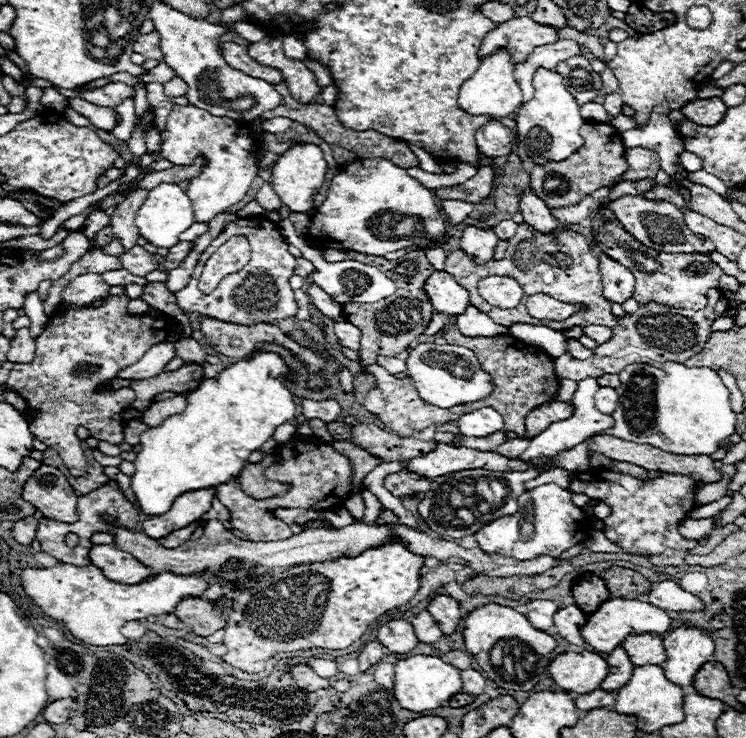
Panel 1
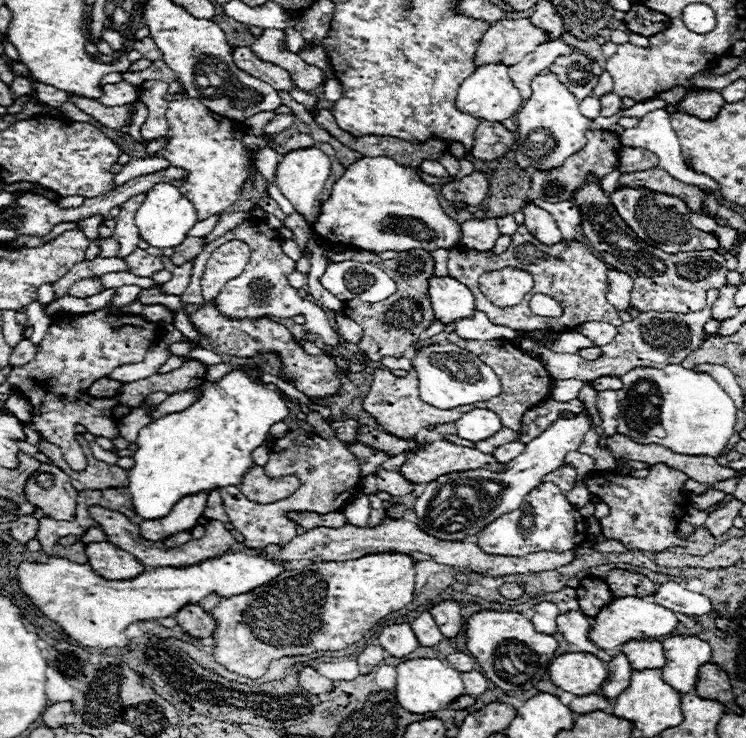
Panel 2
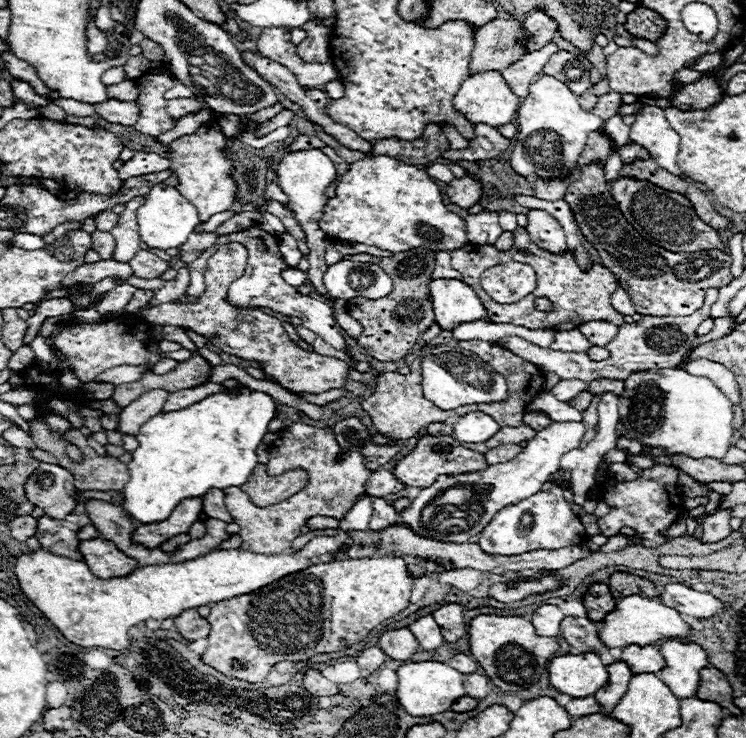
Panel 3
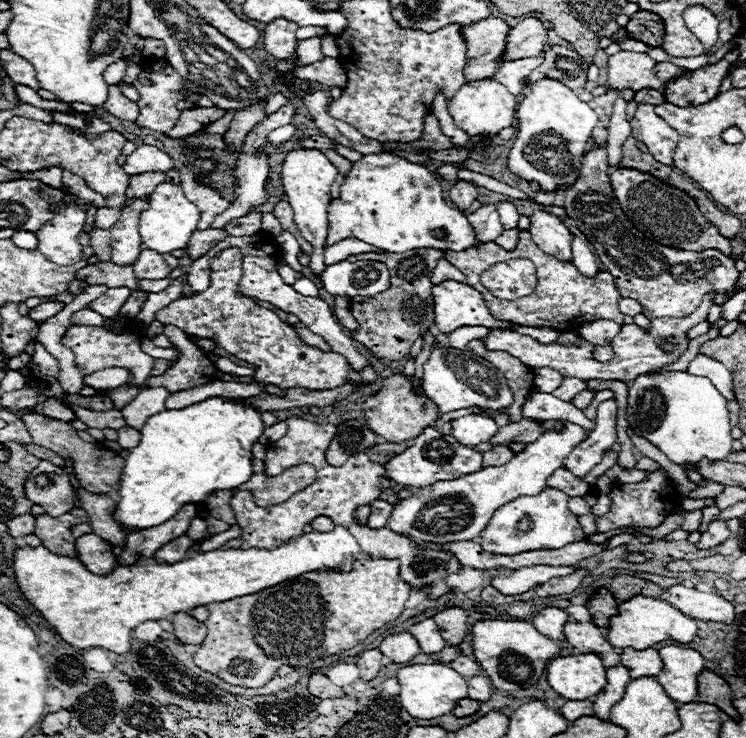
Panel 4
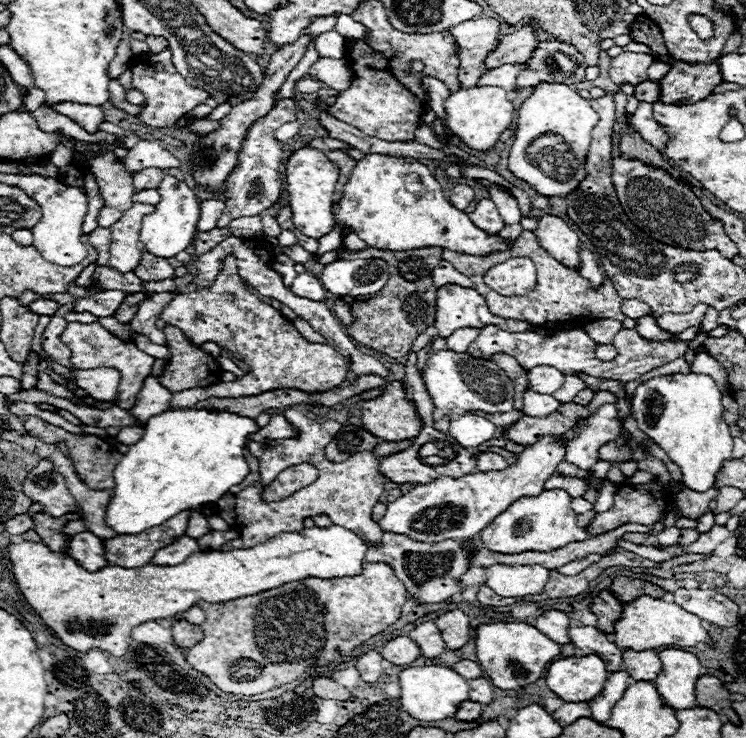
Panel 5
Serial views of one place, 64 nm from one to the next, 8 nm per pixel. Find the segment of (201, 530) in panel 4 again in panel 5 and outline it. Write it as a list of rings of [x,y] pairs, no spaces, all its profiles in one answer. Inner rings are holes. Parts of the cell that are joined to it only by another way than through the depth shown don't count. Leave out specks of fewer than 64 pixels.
[[[192,512],[190,520],[188,520],[188,530],[186,530],[186,536],[192,536],[194,540],[198,540],[200,536],[208,534],[210,532],[210,526],[206,522],[206,518],[200,514],[200,512]]]

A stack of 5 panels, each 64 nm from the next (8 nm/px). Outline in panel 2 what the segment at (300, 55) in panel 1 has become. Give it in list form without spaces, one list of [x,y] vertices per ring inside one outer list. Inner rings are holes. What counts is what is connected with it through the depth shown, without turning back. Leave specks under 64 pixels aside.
[[[286,28],[284,34],[286,35],[286,45],[288,50],[300,54],[300,50],[302,50],[302,46],[304,46],[302,34],[300,34],[298,30],[294,30],[294,28]]]

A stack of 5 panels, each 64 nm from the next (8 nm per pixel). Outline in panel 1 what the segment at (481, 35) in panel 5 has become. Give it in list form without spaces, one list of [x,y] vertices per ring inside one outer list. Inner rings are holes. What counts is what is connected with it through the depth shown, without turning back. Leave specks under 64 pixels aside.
[[[514,18],[498,24],[482,40],[480,58],[486,58],[496,48],[510,48],[516,62],[524,62],[538,46],[554,44],[558,40],[558,30],[552,26],[536,24],[532,18]]]

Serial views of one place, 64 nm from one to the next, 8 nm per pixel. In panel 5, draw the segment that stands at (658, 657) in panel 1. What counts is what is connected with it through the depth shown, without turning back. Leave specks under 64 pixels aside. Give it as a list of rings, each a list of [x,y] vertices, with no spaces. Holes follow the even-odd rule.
[[[624,650],[622,662],[634,680],[654,680],[662,670],[662,662],[654,650]]]

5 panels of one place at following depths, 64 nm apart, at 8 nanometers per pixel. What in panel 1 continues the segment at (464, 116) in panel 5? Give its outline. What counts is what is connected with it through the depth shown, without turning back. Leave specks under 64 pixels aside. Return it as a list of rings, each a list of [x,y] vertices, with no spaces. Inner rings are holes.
[[[498,48],[492,52],[492,56],[484,58],[480,68],[462,84],[458,104],[462,110],[470,114],[480,116],[492,116],[492,118],[504,118],[512,112],[516,112],[522,106],[522,90],[514,78],[514,62],[506,48]]]

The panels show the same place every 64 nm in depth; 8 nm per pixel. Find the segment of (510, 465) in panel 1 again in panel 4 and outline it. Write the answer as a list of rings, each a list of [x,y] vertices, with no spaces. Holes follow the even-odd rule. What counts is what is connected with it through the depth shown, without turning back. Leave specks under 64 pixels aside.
[[[432,426],[424,428],[424,432],[416,438],[416,444],[408,450],[404,450],[402,454],[394,456],[390,462],[384,464],[384,470],[386,474],[396,482],[396,484],[402,484],[402,486],[414,486],[414,488],[424,488],[424,486],[430,486],[434,484],[436,480],[454,480],[454,478],[460,478],[464,474],[472,474],[472,472],[478,472],[482,468],[482,454],[468,448],[468,446],[462,446],[456,438],[452,436],[446,436],[438,430],[434,430]],[[426,446],[432,448],[434,452],[438,452],[440,456],[438,458],[430,458],[428,452],[426,452]]]

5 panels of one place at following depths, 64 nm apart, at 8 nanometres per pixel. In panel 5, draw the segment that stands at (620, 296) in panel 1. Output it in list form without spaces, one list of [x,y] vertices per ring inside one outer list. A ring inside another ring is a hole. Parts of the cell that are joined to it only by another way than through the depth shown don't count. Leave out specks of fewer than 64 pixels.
[[[624,300],[622,302],[622,312],[628,316],[628,318],[640,318],[640,316],[646,316],[650,312],[650,308],[644,304],[644,302],[634,302],[634,300]]]

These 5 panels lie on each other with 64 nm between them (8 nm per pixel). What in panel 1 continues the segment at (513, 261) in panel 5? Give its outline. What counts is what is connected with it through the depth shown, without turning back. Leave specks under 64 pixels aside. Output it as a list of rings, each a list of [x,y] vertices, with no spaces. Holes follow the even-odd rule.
[[[488,276],[480,280],[480,296],[498,308],[512,308],[522,300],[522,288],[514,278]]]

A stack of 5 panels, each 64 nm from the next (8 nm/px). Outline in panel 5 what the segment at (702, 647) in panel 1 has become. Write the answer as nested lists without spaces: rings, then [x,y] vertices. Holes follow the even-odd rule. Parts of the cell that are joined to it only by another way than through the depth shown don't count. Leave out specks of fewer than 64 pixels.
[[[666,648],[660,652],[662,672],[654,680],[660,696],[674,710],[696,706],[696,680],[700,676],[702,664],[696,654]]]

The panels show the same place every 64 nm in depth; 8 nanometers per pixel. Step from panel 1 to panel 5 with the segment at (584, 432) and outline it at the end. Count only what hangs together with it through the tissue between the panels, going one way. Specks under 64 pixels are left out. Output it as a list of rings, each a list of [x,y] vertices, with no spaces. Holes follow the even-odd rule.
[[[544,436],[518,454],[516,462],[500,472],[474,472],[462,478],[438,478],[430,484],[414,486],[408,494],[388,504],[380,528],[406,534],[412,540],[436,544],[442,540],[470,540],[478,536],[500,512],[522,496],[538,496],[544,482],[556,472],[566,456],[566,446],[556,436]]]

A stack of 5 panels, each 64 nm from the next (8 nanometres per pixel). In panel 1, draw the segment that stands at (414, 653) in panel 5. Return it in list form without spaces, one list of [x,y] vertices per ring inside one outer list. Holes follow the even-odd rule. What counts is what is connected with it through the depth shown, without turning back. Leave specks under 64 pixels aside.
[[[390,620],[378,630],[378,642],[390,652],[406,654],[418,644],[418,638],[408,620]]]

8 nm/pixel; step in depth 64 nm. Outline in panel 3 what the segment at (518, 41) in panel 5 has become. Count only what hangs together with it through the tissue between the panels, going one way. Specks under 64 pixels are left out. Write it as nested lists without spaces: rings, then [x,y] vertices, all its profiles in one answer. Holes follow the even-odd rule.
[[[542,8],[536,10],[532,16],[528,16],[524,20],[524,26],[532,34],[532,40],[528,42],[528,52],[534,52],[536,48],[542,48],[544,44],[552,42],[554,32],[558,30],[558,24],[550,16],[546,16]]]

